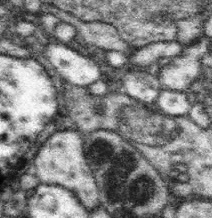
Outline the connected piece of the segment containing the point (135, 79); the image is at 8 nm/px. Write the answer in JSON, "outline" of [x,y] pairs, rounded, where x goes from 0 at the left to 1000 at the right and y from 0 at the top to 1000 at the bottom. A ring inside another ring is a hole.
{"outline":[[[599,317],[590,353],[571,362],[580,399],[590,399],[590,436],[608,436],[618,454],[703,482],[722,500],[769,399],[759,372],[741,362],[741,344],[712,344],[703,326],[637,326],[637,317]]]}

